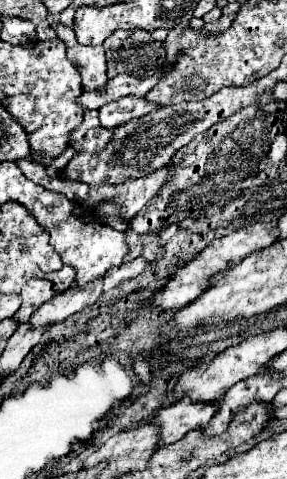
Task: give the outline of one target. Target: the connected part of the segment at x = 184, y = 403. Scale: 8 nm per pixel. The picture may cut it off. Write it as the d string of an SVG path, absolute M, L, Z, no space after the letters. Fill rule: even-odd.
M188 397L180 399L170 407L160 409L150 421L152 425L160 427L158 447L176 443L188 431L196 427L204 427L214 413L216 413L216 407L212 403L192 403Z

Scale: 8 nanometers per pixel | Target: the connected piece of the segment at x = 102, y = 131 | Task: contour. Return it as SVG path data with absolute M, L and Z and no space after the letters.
M84 111L82 125L70 135L70 147L73 147L76 153L98 153L98 151L106 149L106 145L110 143L112 135L114 135L114 127L108 129L108 127L102 127L98 123L98 111Z

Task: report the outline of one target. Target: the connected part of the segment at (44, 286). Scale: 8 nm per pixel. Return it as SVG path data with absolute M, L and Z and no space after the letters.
M34 279L34 281L26 283L26 289L22 289L22 293L20 293L22 307L16 311L13 319L18 319L20 324L26 323L30 319L30 315L42 303L46 303L52 295L54 295L54 287L52 287L52 293L50 293L50 281L46 281L46 279Z

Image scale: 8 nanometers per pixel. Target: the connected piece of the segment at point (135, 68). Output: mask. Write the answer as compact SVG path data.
M134 29L114 31L104 41L108 57L108 77L128 73L132 77L150 77L166 61L166 51L160 41L154 41L148 31Z

